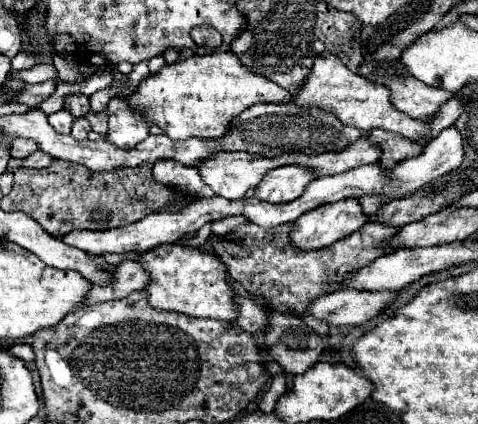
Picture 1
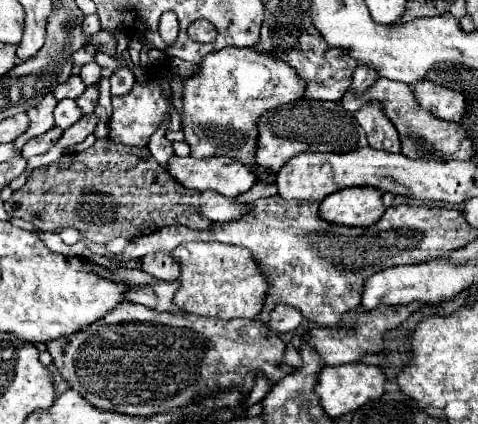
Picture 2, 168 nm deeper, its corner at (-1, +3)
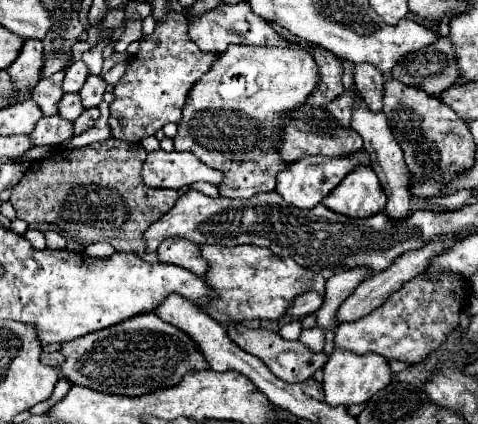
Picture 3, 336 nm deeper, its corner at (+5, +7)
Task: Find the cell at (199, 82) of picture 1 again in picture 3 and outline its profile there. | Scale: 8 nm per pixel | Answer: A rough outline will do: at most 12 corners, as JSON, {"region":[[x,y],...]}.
{"region":[[230,46],[188,92],[174,148],[222,170],[220,196],[276,186],[284,112],[318,66]]}

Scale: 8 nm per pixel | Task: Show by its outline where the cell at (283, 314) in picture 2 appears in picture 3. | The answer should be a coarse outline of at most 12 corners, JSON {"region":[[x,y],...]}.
{"region":[[312,290],[296,296],[286,316],[300,320],[314,314],[324,298]]}

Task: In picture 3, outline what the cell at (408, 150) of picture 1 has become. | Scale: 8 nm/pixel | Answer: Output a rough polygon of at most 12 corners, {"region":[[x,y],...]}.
{"region":[[368,64],[354,68],[360,100],[382,110],[384,74]]}

